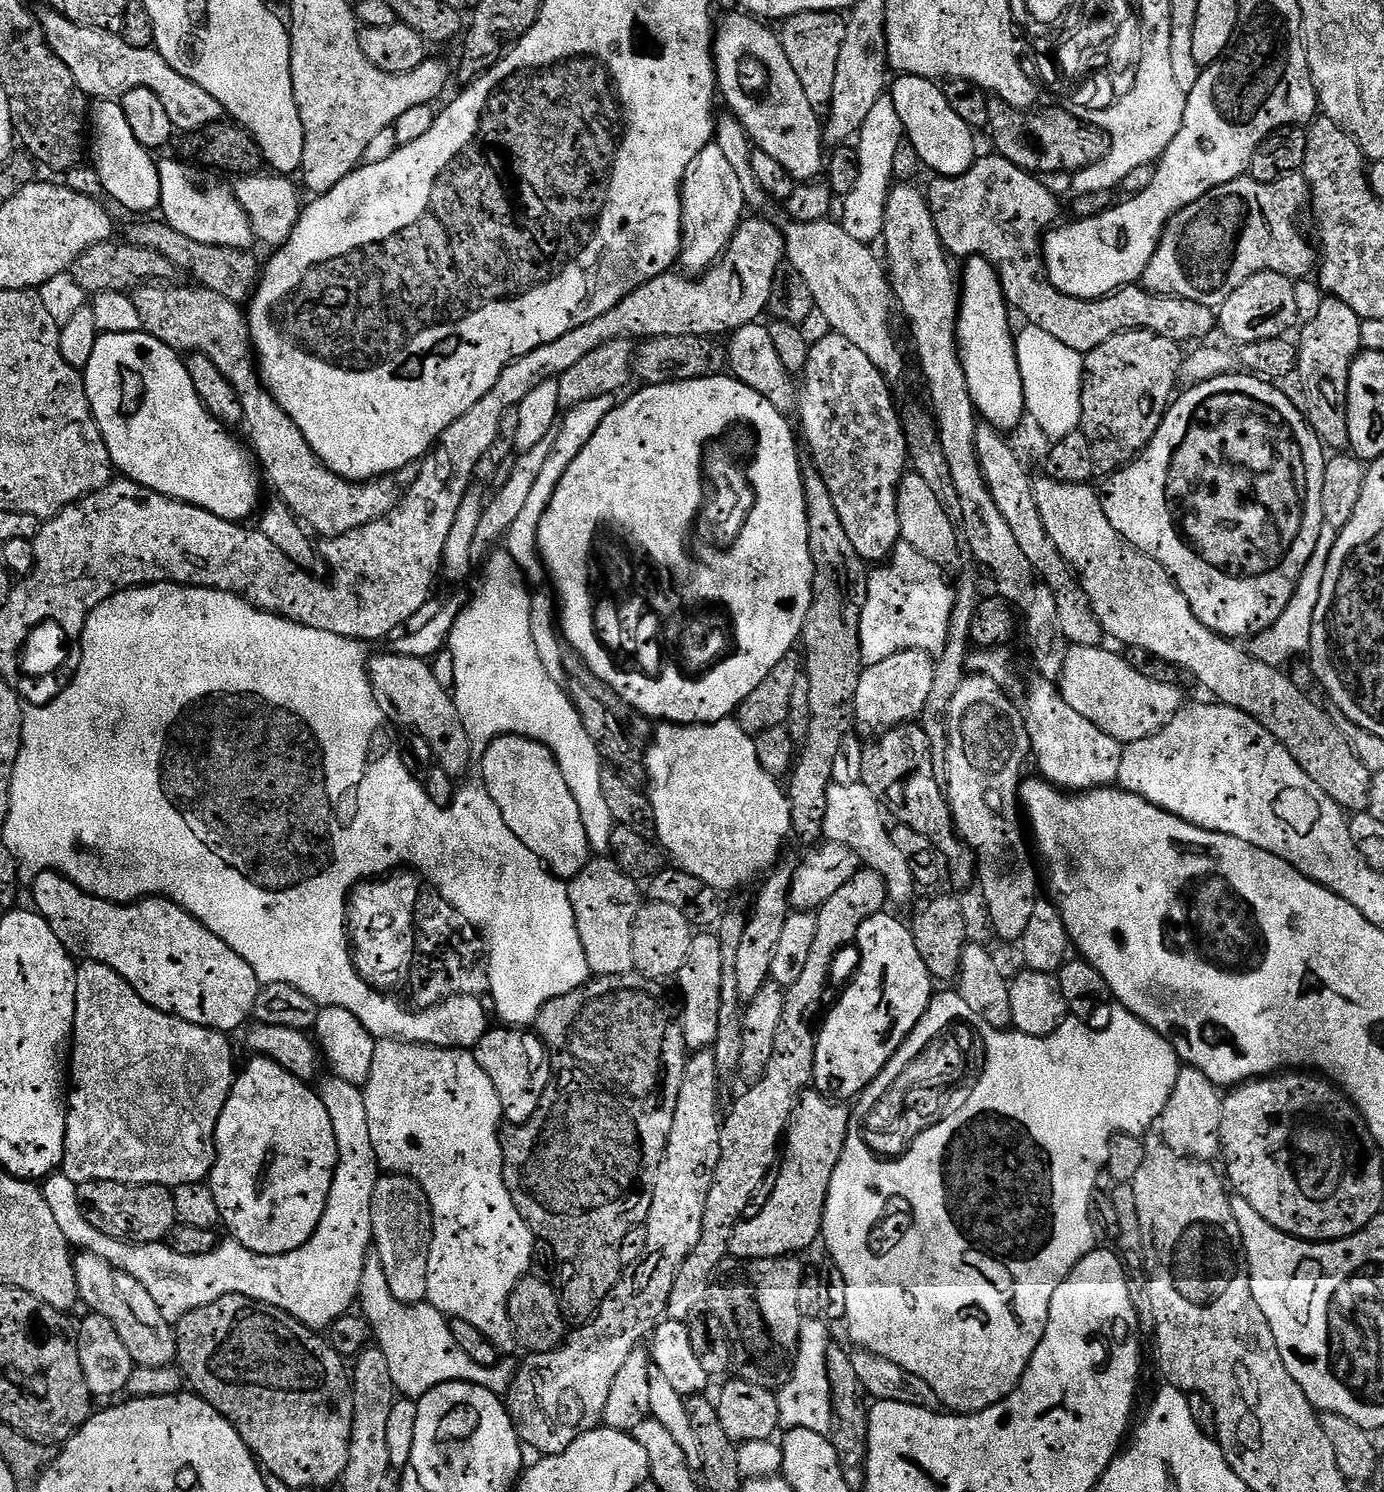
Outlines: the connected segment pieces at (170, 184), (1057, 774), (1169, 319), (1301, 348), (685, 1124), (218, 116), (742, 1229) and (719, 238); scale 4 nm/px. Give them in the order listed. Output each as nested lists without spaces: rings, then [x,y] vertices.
[[[160,160],[160,206],[162,219],[178,234],[194,238],[194,242],[206,242],[206,246],[230,246],[231,248],[251,249],[254,244],[251,220],[246,210],[236,200],[231,187],[203,188],[196,184],[184,164],[176,160]]]
[[[1033,678],[1028,684],[1028,693],[1022,703],[1024,725],[1032,743],[1032,756],[1040,759],[1039,772],[1046,780],[1065,790],[1087,790],[1090,788],[1106,788],[1115,785],[1120,778],[1122,754],[1125,745],[1120,741],[1110,738],[1106,730],[1098,730],[1094,722],[1082,718],[1069,704],[1060,697],[1059,687],[1051,680]]]
[[[991,154],[992,156],[981,155],[975,159],[965,173],[958,174],[957,176],[941,176],[934,179],[932,185],[926,188],[926,195],[928,198],[928,205],[932,211],[932,217],[934,218],[934,226],[938,230],[938,238],[942,242],[945,252],[949,257],[956,258],[956,256],[964,256],[963,258],[971,258],[974,256],[980,256],[986,262],[990,262],[992,267],[995,268],[998,278],[1000,279],[1000,285],[1004,291],[1004,299],[1008,301],[1009,309],[1021,312],[1025,316],[1027,323],[1033,328],[1038,330],[1046,330],[1046,334],[1051,334],[1054,338],[1058,338],[1058,342],[1062,342],[1062,346],[1070,346],[1070,350],[1079,352],[1081,354],[1087,354],[1093,352],[1098,346],[1102,346],[1102,342],[1106,342],[1106,338],[1114,338],[1114,334],[1119,332],[1129,332],[1130,330],[1146,330],[1147,332],[1153,332],[1158,334],[1162,338],[1170,338],[1174,343],[1181,346],[1187,345],[1187,340],[1196,340],[1192,342],[1204,342],[1208,335],[1213,331],[1214,333],[1218,328],[1218,316],[1213,309],[1202,306],[1202,302],[1190,302],[1186,298],[1178,298],[1177,296],[1157,296],[1154,292],[1149,292],[1147,288],[1143,286],[1129,286],[1127,288],[1119,288],[1117,292],[1111,292],[1108,296],[1104,296],[1101,300],[1079,300],[1073,296],[1067,296],[1057,290],[1057,288],[1048,281],[1048,277],[1044,270],[1044,246],[1043,239],[1046,235],[1046,230],[1051,229],[1053,225],[1057,223],[1056,215],[1060,212],[1060,204],[1056,201],[1056,196],[1043,184],[1039,175],[1022,170],[1018,166],[1014,166],[1014,162],[1010,162],[1005,156],[999,154]]]
[[[1324,298],[1314,320],[1305,323],[1299,329],[1298,351],[1296,362],[1298,365],[1298,377],[1300,376],[1300,392],[1304,395],[1302,411],[1308,418],[1308,424],[1318,434],[1318,438],[1324,443],[1325,449],[1340,454],[1348,448],[1350,442],[1350,426],[1348,425],[1348,383],[1350,382],[1350,366],[1355,362],[1362,351],[1360,342],[1361,318],[1346,306],[1346,302]]]
[[[700,1050],[688,1056],[682,1090],[678,1094],[678,1106],[674,1110],[674,1126],[670,1126],[670,1138],[666,1142],[664,1157],[656,1175],[654,1198],[646,1221],[646,1250],[640,1263],[621,1275],[595,1316],[581,1323],[577,1332],[569,1331],[563,1344],[549,1352],[525,1355],[525,1360],[519,1361],[516,1377],[506,1397],[506,1407],[512,1415],[512,1424],[516,1427],[521,1441],[529,1449],[532,1447],[534,1451],[540,1452],[536,1454],[541,1457],[558,1454],[582,1434],[601,1427],[606,1398],[610,1398],[610,1386],[614,1386],[618,1370],[622,1370],[626,1358],[630,1358],[630,1354],[634,1354],[634,1350],[651,1337],[653,1328],[667,1313],[670,1290],[674,1290],[678,1270],[682,1270],[682,1262],[686,1262],[694,1246],[698,1246],[698,1238],[702,1232],[702,1214],[706,1214],[706,1198],[710,1194],[710,1186],[714,1182],[714,1174],[720,1161],[721,1076],[722,1073],[716,1069],[715,1051]]]
[[[44,10],[38,16],[44,37],[48,45],[66,62],[66,70],[74,74],[74,82],[84,91],[84,95],[98,100],[119,100],[130,90],[135,88],[149,88],[162,98],[162,106],[166,106],[166,114],[170,114],[170,122],[177,133],[191,134],[197,132],[199,128],[205,128],[208,124],[221,123],[225,115],[224,107],[218,102],[218,98],[210,98],[202,86],[198,86],[192,81],[191,75],[185,74],[175,63],[170,62],[164,56],[156,53],[155,47],[151,48],[132,48],[124,40],[123,36],[109,32],[103,28],[84,28],[80,24],[70,22],[62,13],[55,10]]]
[[[815,1090],[801,1092],[782,1140],[776,1185],[760,1212],[753,1211],[741,1220],[730,1238],[728,1250],[735,1259],[796,1256],[821,1239],[830,1178],[842,1160],[851,1117],[847,1103],[830,1100]]]
[[[707,144],[694,158],[684,175],[684,183],[680,185],[680,201],[682,202],[682,247],[679,267],[688,274],[703,274],[719,260],[740,221],[745,219],[746,205],[742,194],[742,182],[738,182],[738,174],[734,174],[734,166],[726,159],[726,154],[717,144]]]

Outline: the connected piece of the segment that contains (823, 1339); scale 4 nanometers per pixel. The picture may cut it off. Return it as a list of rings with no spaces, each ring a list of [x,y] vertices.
[[[801,1319],[796,1365],[790,1382],[786,1382],[778,1392],[778,1414],[781,1425],[809,1428],[823,1436],[828,1436],[832,1430],[832,1395],[830,1394],[827,1358],[828,1350],[833,1347],[834,1340],[828,1333],[827,1327],[829,1328],[829,1325],[823,1319]]]

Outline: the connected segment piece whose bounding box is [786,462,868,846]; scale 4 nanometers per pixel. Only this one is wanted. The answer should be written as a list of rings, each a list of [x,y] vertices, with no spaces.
[[[811,462],[805,463],[802,471],[812,559],[812,605],[810,614],[806,614],[802,637],[802,666],[810,682],[810,730],[787,781],[786,795],[792,836],[800,839],[804,846],[815,846],[825,839],[826,794],[833,784],[834,757],[838,746],[842,746],[842,738],[853,731],[856,719],[854,694],[858,694],[860,674],[866,667],[860,649],[860,623],[868,578],[866,562],[858,550],[854,550],[838,519],[838,510],[830,498],[830,490],[826,490],[822,474]]]

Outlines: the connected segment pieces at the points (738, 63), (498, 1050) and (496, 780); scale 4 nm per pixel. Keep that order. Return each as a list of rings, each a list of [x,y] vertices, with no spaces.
[[[751,14],[728,16],[719,21],[714,34],[712,55],[716,61],[716,83],[722,100],[728,103],[727,111],[740,121],[748,132],[748,139],[759,151],[770,154],[776,159],[797,182],[812,182],[821,175],[826,164],[826,145],[823,141],[824,130],[822,120],[818,117],[818,109],[810,106],[806,94],[802,91],[802,82],[798,82],[798,74],[794,74],[794,66],[790,66],[790,58],[786,58],[786,50],[782,46],[779,35],[771,32],[767,23],[761,22]]]
[[[524,1026],[489,1027],[483,1038],[474,1045],[474,1055],[478,1066],[490,1074],[494,1090],[498,1090],[498,1102],[503,1119],[509,1125],[525,1124],[538,1110],[542,1094],[552,1077],[552,1067],[548,1057],[548,1047],[535,1031]]]
[[[498,736],[487,741],[484,757],[480,760],[480,772],[484,775],[483,791],[490,794],[494,806],[502,810],[502,818],[506,818],[506,826],[514,830],[514,838],[541,860],[554,876],[567,882],[578,875],[590,859],[590,849],[586,838],[586,826],[582,826],[582,814],[578,810],[578,802],[574,802],[574,794],[570,794],[570,786],[566,786],[566,778],[558,766],[552,751],[536,740],[527,740],[524,736]]]

